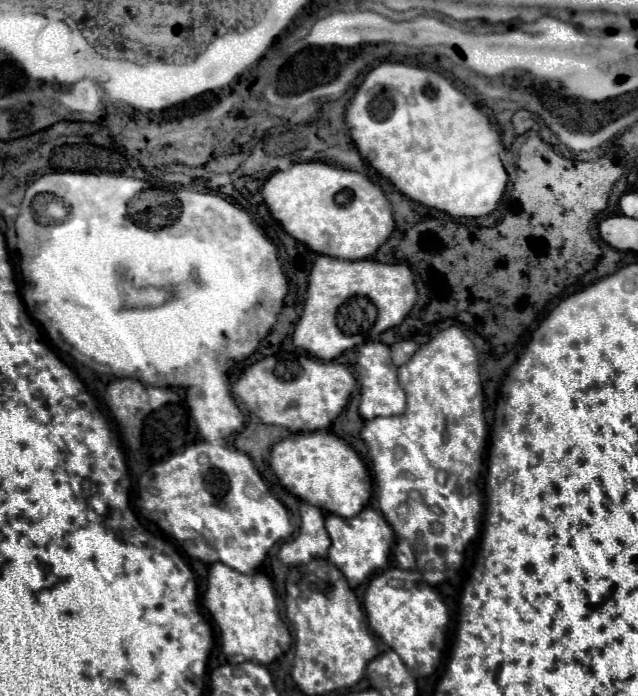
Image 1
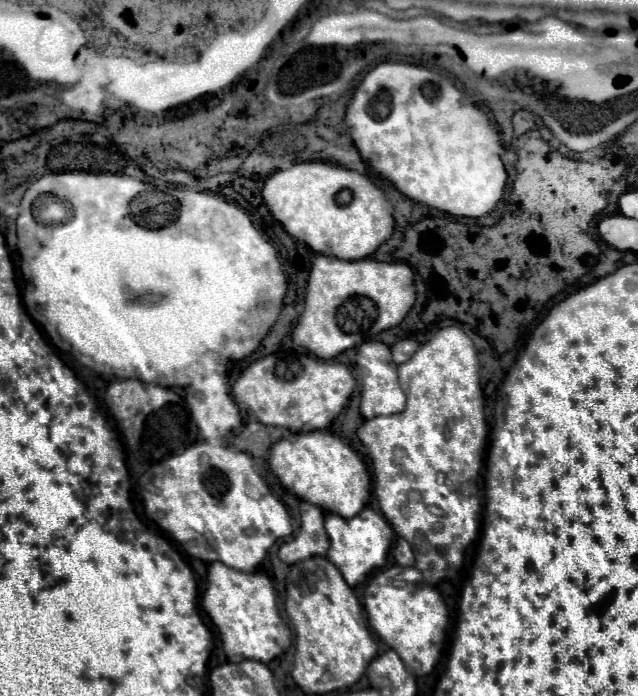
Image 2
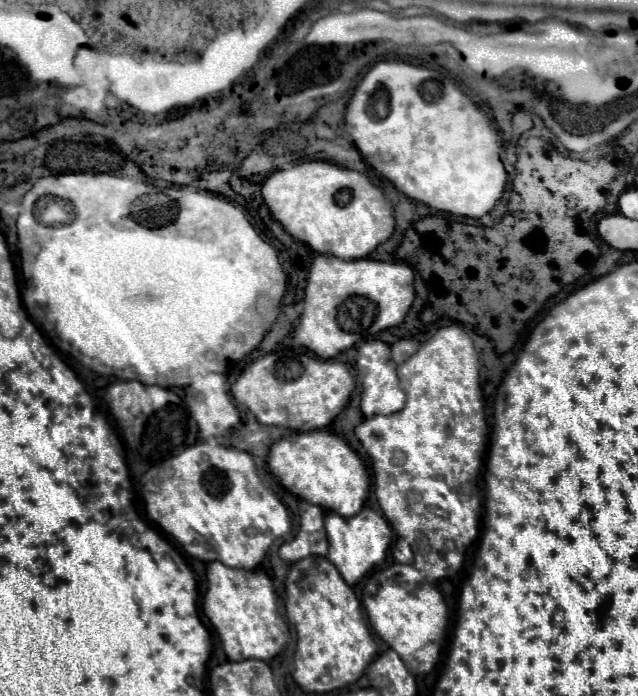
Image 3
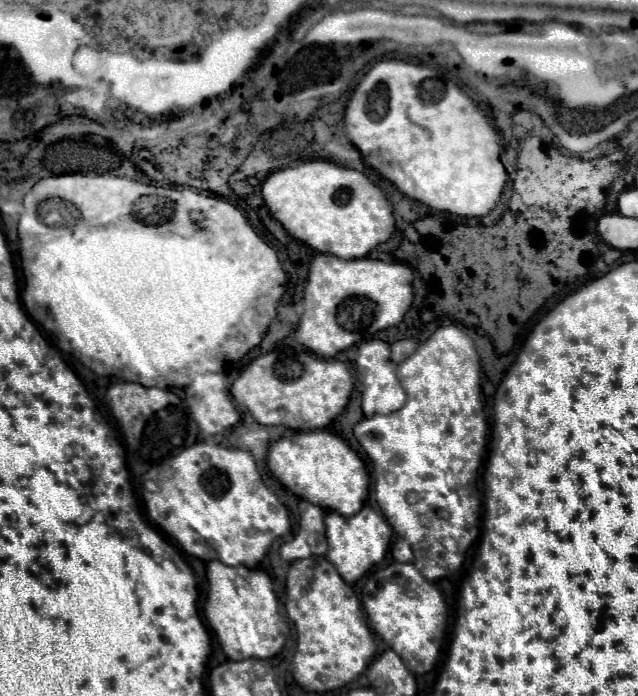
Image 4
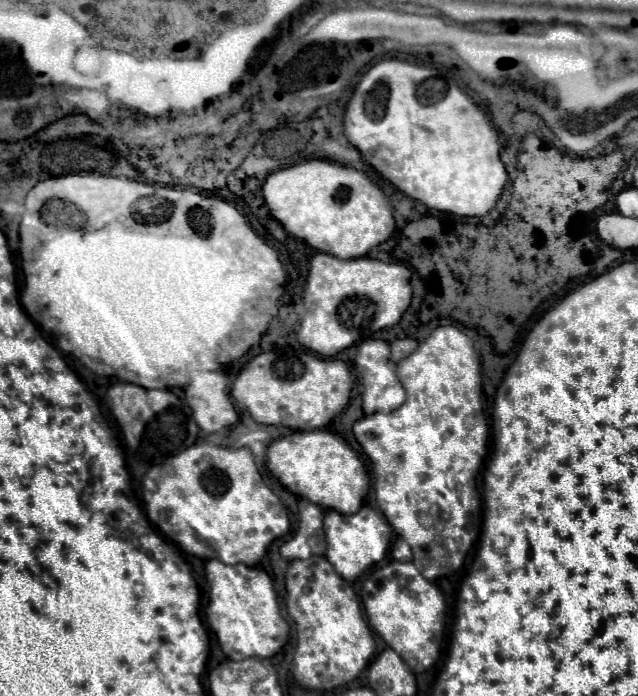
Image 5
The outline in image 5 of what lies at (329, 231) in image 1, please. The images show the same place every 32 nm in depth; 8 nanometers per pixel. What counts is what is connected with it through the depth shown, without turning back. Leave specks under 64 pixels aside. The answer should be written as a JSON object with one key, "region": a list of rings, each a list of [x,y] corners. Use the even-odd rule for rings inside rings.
{"region":[[[306,160],[272,172],[262,186],[262,196],[286,232],[332,256],[366,256],[394,232],[392,204],[384,192],[364,172],[330,160]]]}

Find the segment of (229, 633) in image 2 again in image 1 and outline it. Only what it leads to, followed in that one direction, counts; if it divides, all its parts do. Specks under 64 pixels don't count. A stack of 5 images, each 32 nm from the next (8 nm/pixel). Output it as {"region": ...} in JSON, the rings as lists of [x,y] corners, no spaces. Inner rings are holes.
{"region":[[[216,562],[210,566],[204,604],[220,628],[222,652],[230,664],[252,660],[266,666],[290,648],[290,632],[278,614],[274,588],[268,576],[260,572],[246,576],[222,562]]]}

